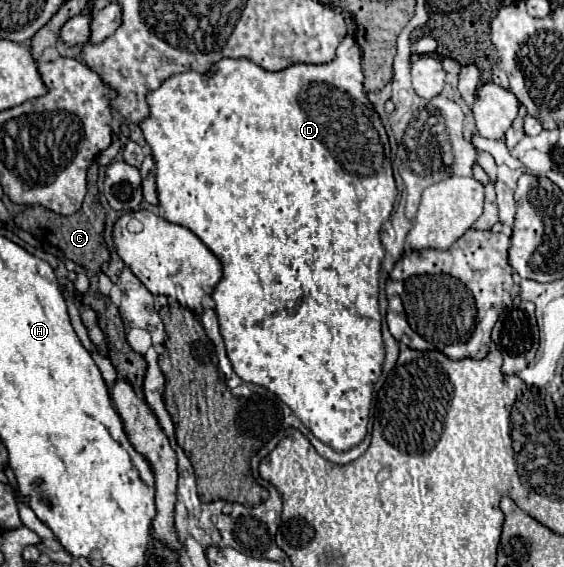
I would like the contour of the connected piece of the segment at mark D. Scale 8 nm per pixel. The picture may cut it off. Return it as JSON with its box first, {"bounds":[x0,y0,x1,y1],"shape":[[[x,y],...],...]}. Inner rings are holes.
{"bounds":[141,37,397,451],"shape":[[[345,37],[333,61],[325,65],[299,63],[277,73],[265,71],[249,59],[221,59],[207,75],[187,71],[169,77],[157,91],[151,91],[147,95],[147,103],[151,109],[151,117],[141,123],[141,129],[147,143],[151,145],[157,165],[155,177],[159,207],[163,207],[167,221],[191,229],[221,261],[223,267],[223,277],[213,289],[211,299],[215,301],[219,329],[233,371],[243,381],[255,383],[275,393],[301,419],[301,423],[331,449],[347,451],[359,445],[367,433],[373,385],[379,379],[385,361],[379,313],[379,271],[385,249],[381,245],[379,231],[383,221],[389,219],[397,197],[397,187],[389,161],[389,141],[379,115],[375,113],[363,91],[359,45],[355,45],[353,37]]]}

